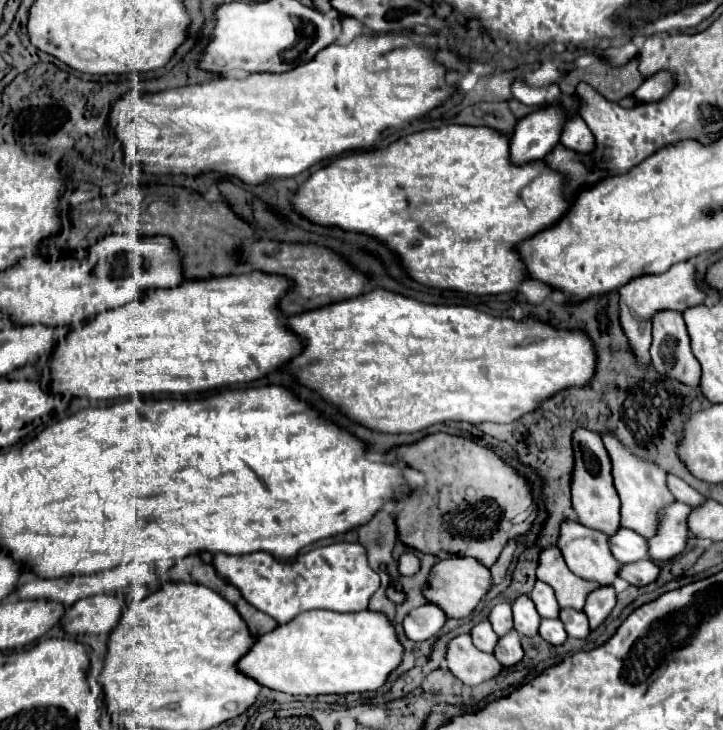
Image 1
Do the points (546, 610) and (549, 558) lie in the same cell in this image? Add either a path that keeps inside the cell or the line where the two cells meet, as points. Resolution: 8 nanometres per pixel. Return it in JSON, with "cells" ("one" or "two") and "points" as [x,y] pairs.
{"cells":"two","points":[[537,579],[549,584],[553,588],[556,600],[561,608]]}

